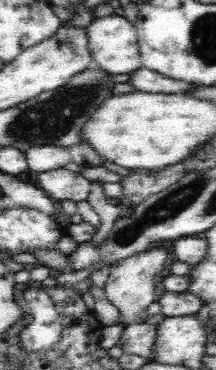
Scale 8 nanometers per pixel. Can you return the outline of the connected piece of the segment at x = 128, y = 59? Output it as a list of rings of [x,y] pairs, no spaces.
[[[124,16],[94,19],[88,26],[88,51],[93,65],[108,75],[130,75],[141,68],[137,31]]]

